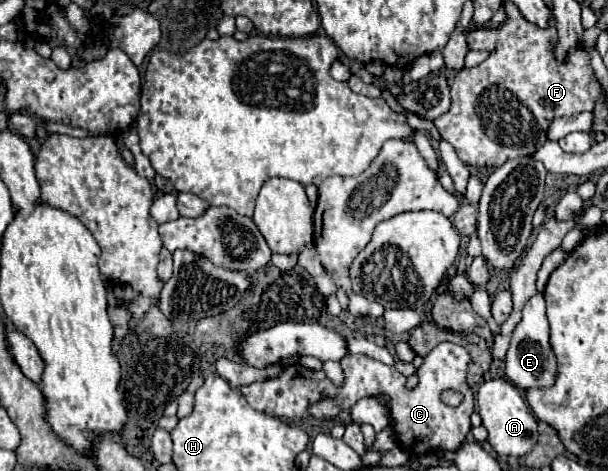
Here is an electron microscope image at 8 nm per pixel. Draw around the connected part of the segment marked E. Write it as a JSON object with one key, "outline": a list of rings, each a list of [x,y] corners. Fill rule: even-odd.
{"outline":[[[539,292],[527,300],[527,304],[523,308],[523,318],[513,330],[511,344],[509,344],[509,350],[505,356],[505,372],[507,372],[507,378],[521,390],[547,388],[555,382],[557,364],[555,364],[553,350],[549,346],[547,306],[545,306],[545,296]]]}

